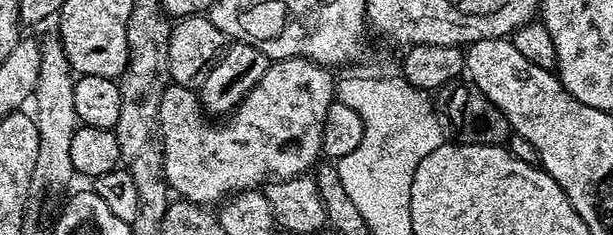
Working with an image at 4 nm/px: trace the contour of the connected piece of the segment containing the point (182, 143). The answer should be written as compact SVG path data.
M282 58L274 61L263 80L259 80L259 84L251 88L251 92L232 114L218 121L221 123L217 127L209 123L212 121L201 109L198 91L170 84L163 92L158 112L166 179L175 187L184 182L189 186L197 186L205 178L204 201L220 204L234 192L251 190L270 180L296 178L312 171L322 157L323 120L327 120L327 110L335 101L335 78L329 74L332 73L326 67L306 58Z

